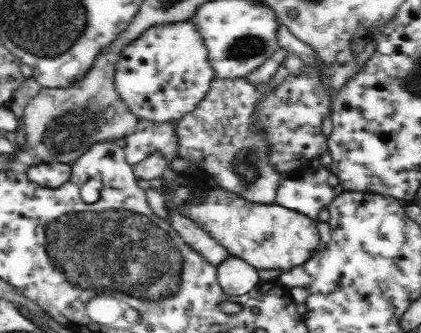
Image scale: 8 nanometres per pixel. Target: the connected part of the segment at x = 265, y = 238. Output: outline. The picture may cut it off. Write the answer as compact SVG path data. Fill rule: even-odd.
M211 188L210 200L200 206L188 206L186 213L198 221L204 230L210 232L210 235L227 249L229 255L244 259L258 271L291 271L302 266L324 248L316 228L317 219L276 204L253 204L224 190Z

